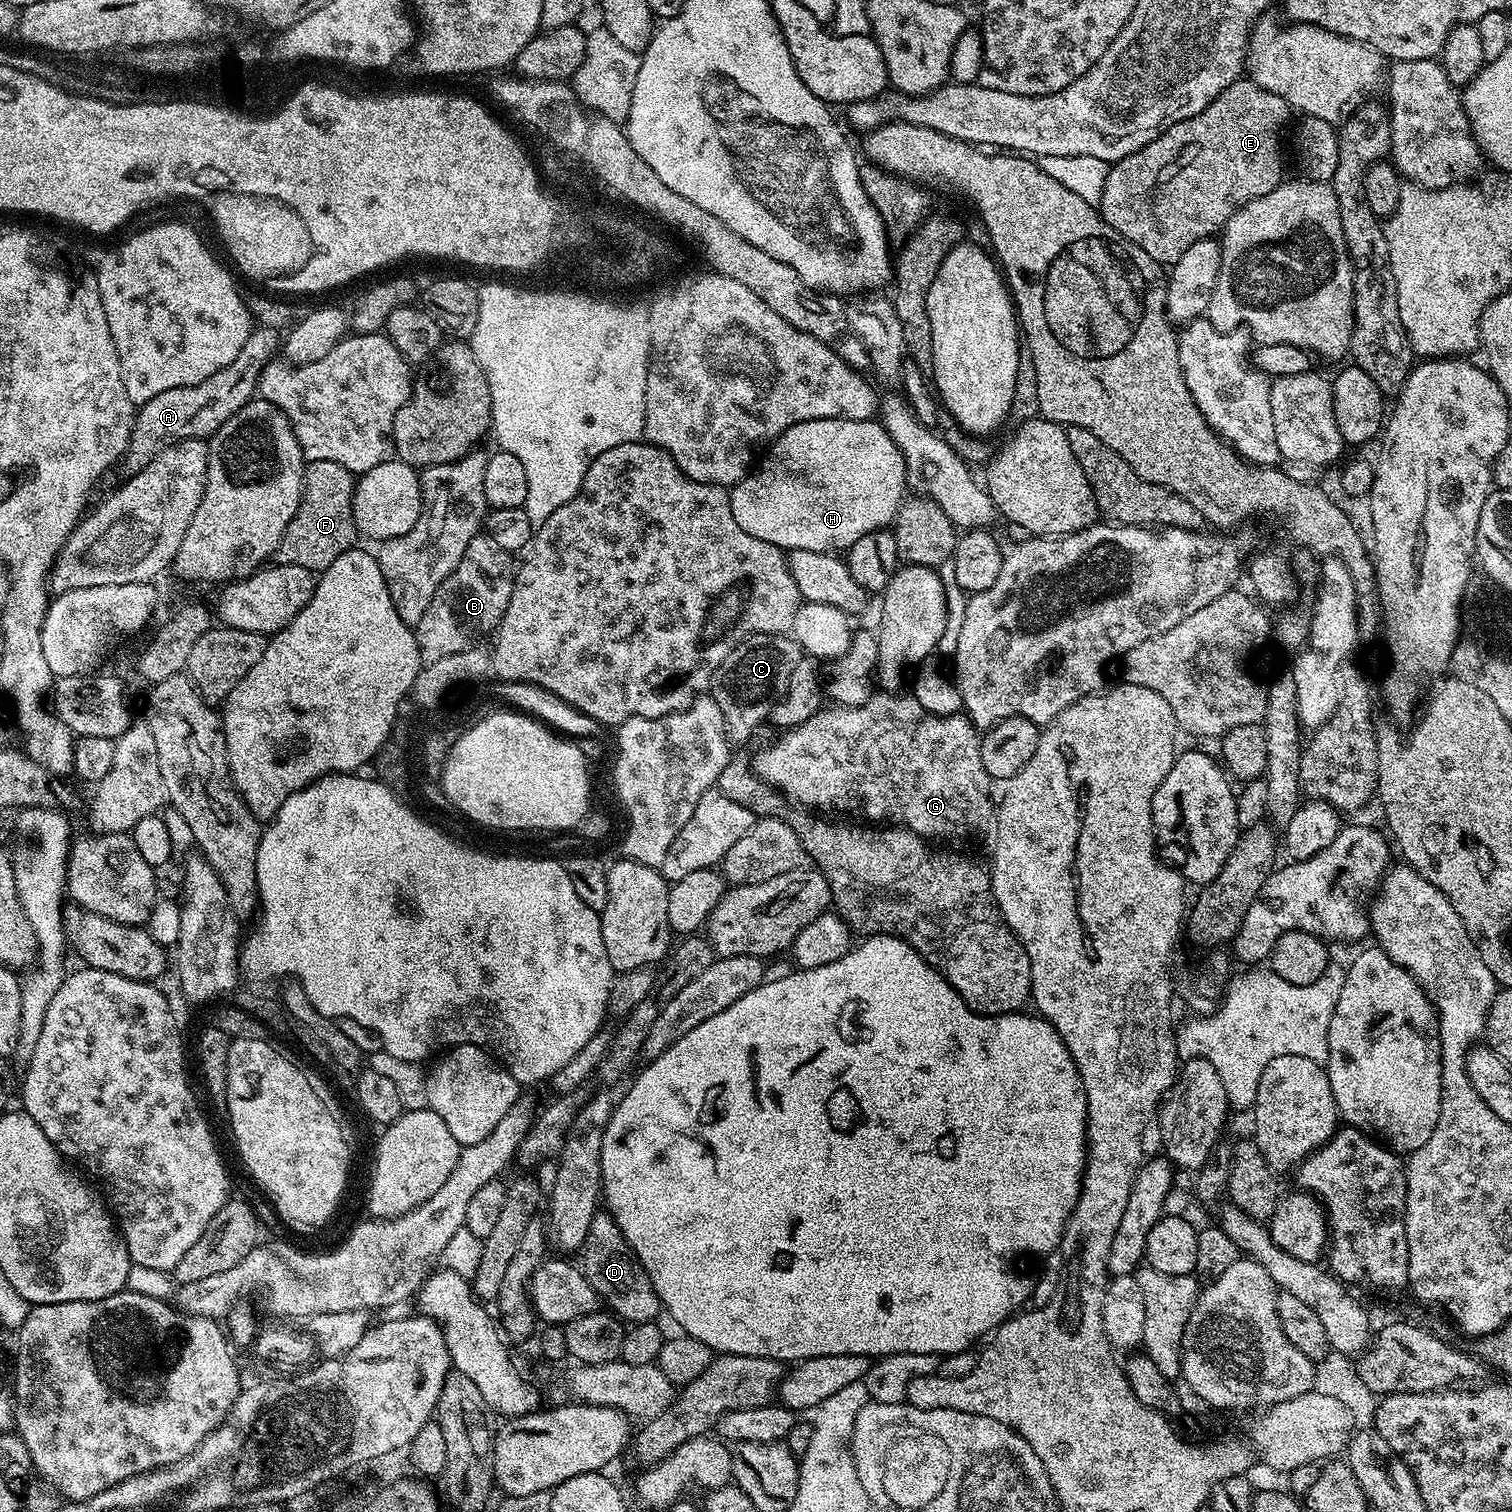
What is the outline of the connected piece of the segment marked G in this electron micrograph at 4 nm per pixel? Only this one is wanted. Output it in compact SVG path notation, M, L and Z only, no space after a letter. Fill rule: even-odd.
M883 690L877 691L872 697L867 700L862 706L858 706L857 708L842 708L839 706L824 706L821 707L819 712L814 714L814 718L810 718L806 722L802 722L802 726L798 726L797 728L789 728L783 734L777 735L780 736L776 741L773 742L769 748L764 748L760 753L756 756L756 764L754 760L754 771L757 776L760 776L765 780L767 784L770 786L774 786L777 788L781 794L785 796L787 800L791 800L793 804L799 804L801 808L807 808L809 810L815 810L820 814L836 814L832 812L849 812L852 816L861 816L861 821L864 822L883 822L888 826L903 826L909 828L914 834L918 834L922 839L927 840L929 842L940 842L936 840L960 840L963 836L968 836L971 832L976 832L980 827L984 824L984 819L989 819L990 813L994 808L994 796L992 800L992 787L994 787L994 781L992 777L986 774L986 766L982 766L982 750L980 749L980 737L981 733L973 726L972 721L968 719L967 716L963 714L957 714L954 716L935 716L934 714L930 714L926 711L921 704L919 704L916 700L915 695L908 694L908 696L904 696L905 694L893 694L890 692L886 692Z

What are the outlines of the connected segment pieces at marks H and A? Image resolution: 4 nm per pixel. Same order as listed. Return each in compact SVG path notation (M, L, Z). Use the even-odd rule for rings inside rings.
M875 419L803 420L768 445L754 470L732 485L728 497L734 522L746 534L785 550L835 553L846 550L866 534L887 529L896 519L896 511L906 499L904 459L898 446L894 446L894 438Z
M253 327L246 346L238 350L238 358L234 358L230 366L218 370L218 374L210 374L206 382L162 390L162 394L154 394L150 402L139 405L128 449L122 457L125 473L140 472L150 466L150 462L154 462L158 454L178 442L212 437L231 416L238 414L238 410L242 410L242 406L246 406L257 395L262 370L277 355L281 344L279 331Z

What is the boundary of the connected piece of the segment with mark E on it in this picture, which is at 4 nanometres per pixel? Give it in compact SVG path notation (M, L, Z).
M1247 78L1236 80L1229 88L1222 90L1222 94L1218 94L1218 98L1214 98L1214 102L1210 102L1210 106L1206 106L1206 110L1202 110L1202 114L1194 114L1194 118L1186 118L1174 126L1165 128L1158 138L1154 138L1149 144L1142 146L1142 150L1115 161L1108 168L1105 188L1102 190L1098 205L1101 218L1111 228L1118 230L1118 234L1122 234L1122 238L1126 238L1130 242L1134 242L1134 246L1146 250L1146 254L1150 254L1150 258L1154 258L1160 265L1171 266L1175 264L1178 258L1182 258L1182 254L1186 254L1186 250L1190 250L1190 246L1194 246L1194 242L1215 237L1243 204L1248 204L1251 200L1257 200L1270 194L1270 190L1274 190L1282 183L1285 176L1284 164L1280 161L1280 131L1283 130L1288 115L1290 115L1288 103L1282 98L1278 98L1278 94L1270 94L1270 90L1258 86L1253 80Z

